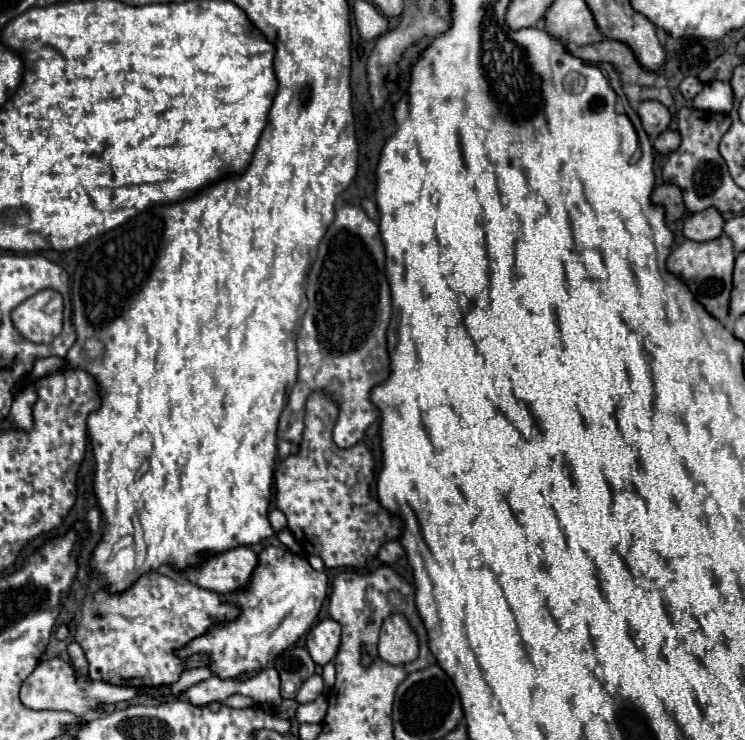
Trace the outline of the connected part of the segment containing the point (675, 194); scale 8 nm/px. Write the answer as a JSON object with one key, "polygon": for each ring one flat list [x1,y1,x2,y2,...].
{"polygon":[[664,183,652,191,652,203,662,205,666,209,666,221,678,221,684,213,684,199,682,199,682,189,672,183]]}

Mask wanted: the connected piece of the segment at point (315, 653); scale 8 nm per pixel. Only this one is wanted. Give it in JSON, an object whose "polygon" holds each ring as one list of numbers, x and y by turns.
{"polygon":[[324,619,314,625,306,635,306,649,318,665,334,661,340,649,340,625,334,619]]}

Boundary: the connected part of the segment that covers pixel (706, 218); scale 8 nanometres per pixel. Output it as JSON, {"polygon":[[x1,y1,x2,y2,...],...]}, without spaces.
{"polygon":[[716,207,694,213,684,223,684,237,692,241,712,241,722,235,724,219]]}

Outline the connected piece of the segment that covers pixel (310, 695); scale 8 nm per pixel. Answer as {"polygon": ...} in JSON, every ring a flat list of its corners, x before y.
{"polygon":[[312,675,298,691,296,695,296,701,298,703,310,703,314,701,318,695,322,693,322,677,320,675]]}

